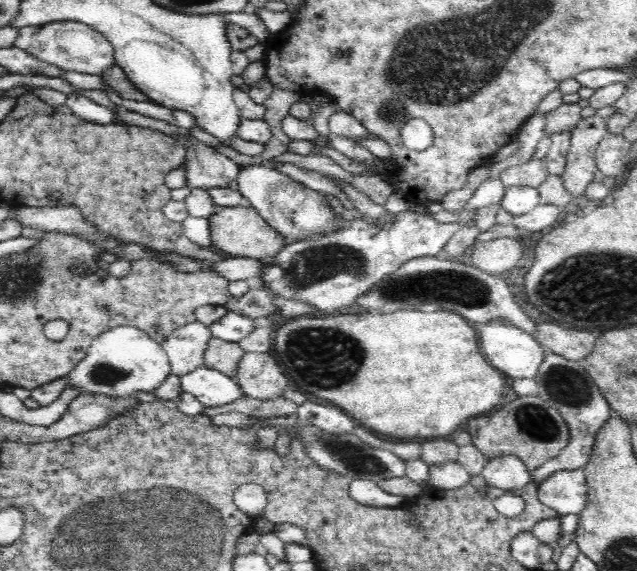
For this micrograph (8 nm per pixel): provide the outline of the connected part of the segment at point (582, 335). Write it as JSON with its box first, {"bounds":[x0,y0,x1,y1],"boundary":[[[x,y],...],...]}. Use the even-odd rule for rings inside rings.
{"bounds":[534,324,597,361],"boundary":[[[539,324],[534,338],[543,347],[552,350],[555,354],[569,361],[582,361],[594,349],[597,338],[587,330],[563,328],[559,324]]]}

